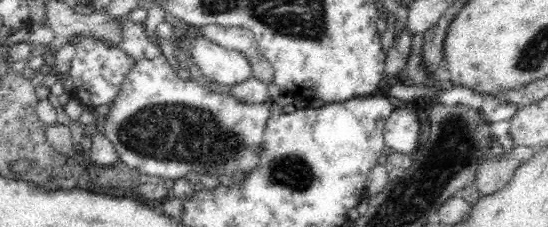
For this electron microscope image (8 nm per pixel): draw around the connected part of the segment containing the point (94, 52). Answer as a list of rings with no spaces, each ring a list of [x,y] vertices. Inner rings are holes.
[[[95,37],[83,38],[75,42],[77,54],[72,59],[69,75],[73,79],[73,98],[83,106],[97,107],[101,104],[113,105],[114,98],[121,92],[121,83],[134,68],[135,60],[118,46],[110,46]]]

